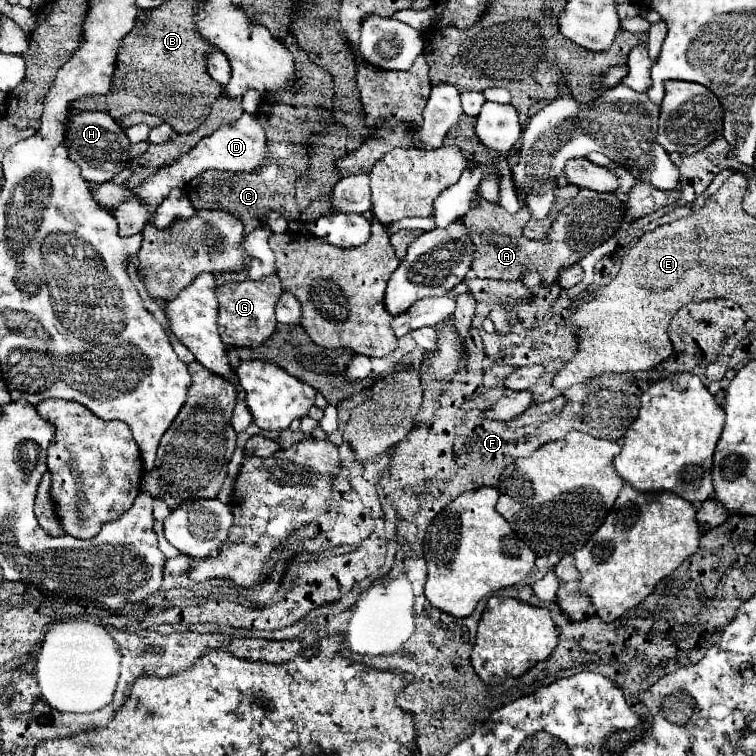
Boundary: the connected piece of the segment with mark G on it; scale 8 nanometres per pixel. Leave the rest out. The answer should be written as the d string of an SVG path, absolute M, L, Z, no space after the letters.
M276 275L262 277L258 281L246 279L242 283L226 283L218 287L218 331L228 347L256 347L262 345L276 329L274 307L282 295L282 285Z

